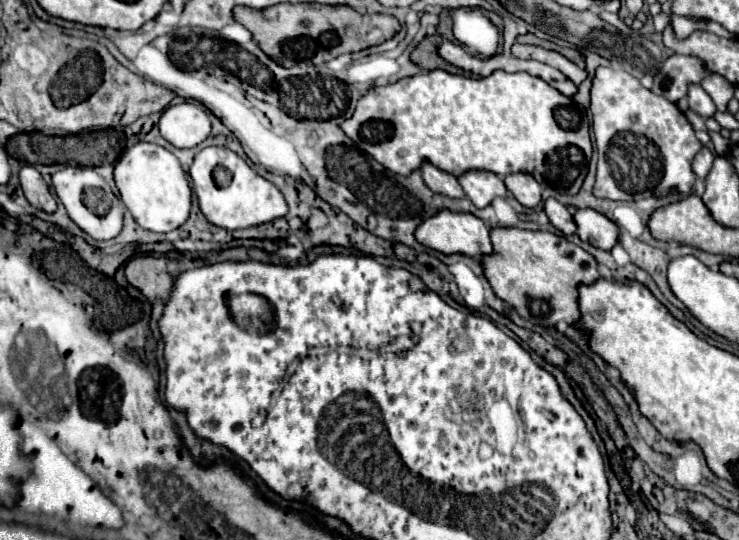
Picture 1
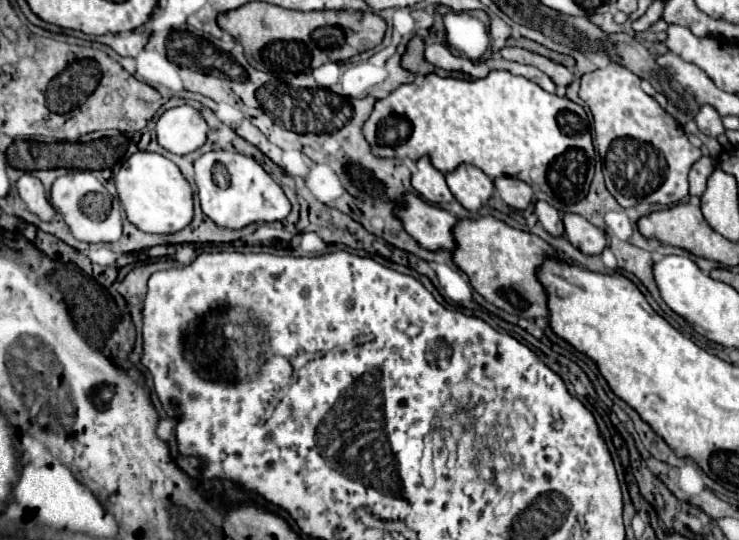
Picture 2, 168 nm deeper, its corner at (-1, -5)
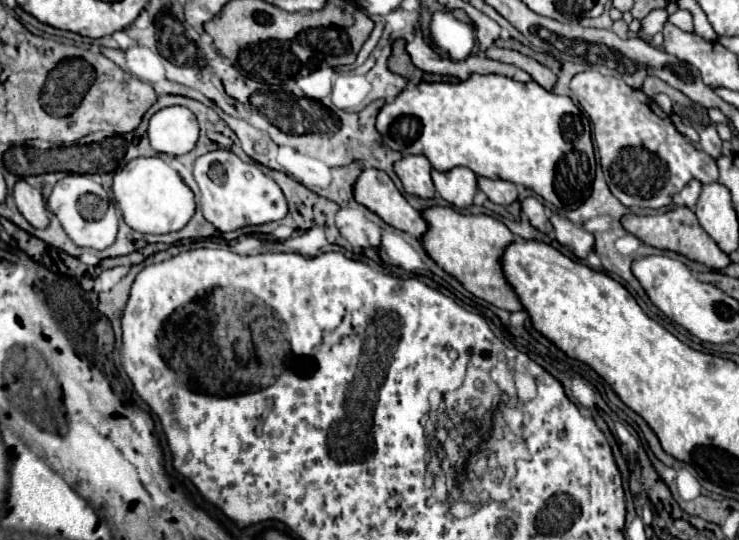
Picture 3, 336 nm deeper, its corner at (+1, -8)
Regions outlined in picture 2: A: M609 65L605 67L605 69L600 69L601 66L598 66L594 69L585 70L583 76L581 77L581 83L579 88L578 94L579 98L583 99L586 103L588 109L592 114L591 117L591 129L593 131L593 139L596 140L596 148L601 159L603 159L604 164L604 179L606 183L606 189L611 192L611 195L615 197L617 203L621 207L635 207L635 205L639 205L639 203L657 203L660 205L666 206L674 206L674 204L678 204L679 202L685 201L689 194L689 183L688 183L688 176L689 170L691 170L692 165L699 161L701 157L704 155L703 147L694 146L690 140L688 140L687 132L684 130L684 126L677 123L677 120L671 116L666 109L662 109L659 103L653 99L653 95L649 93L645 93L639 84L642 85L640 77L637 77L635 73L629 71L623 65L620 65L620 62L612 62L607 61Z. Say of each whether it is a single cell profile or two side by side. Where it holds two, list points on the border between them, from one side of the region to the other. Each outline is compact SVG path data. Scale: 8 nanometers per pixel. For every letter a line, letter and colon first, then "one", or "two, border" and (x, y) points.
A: one

